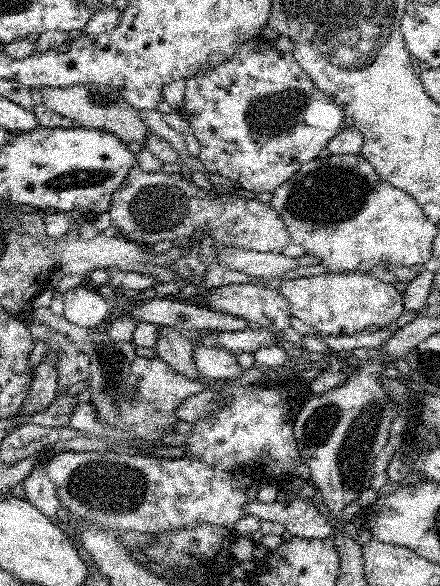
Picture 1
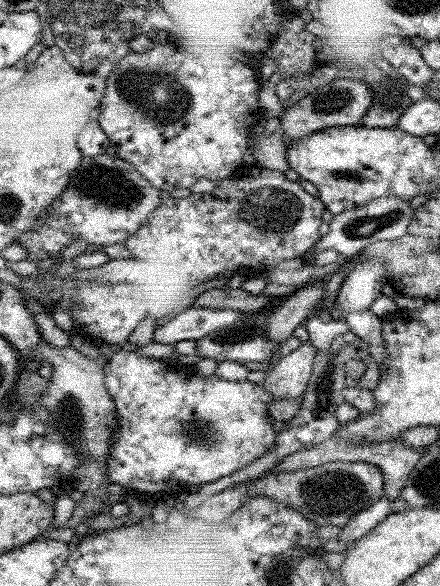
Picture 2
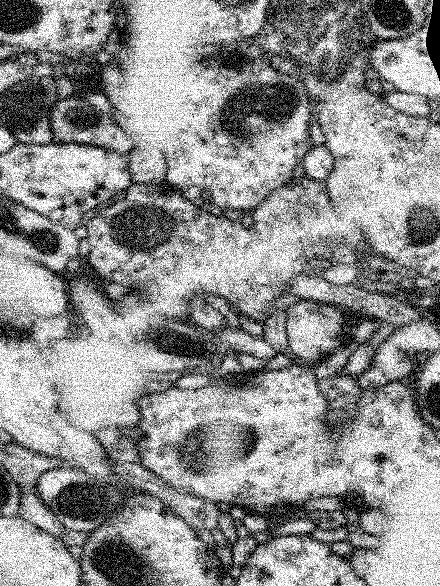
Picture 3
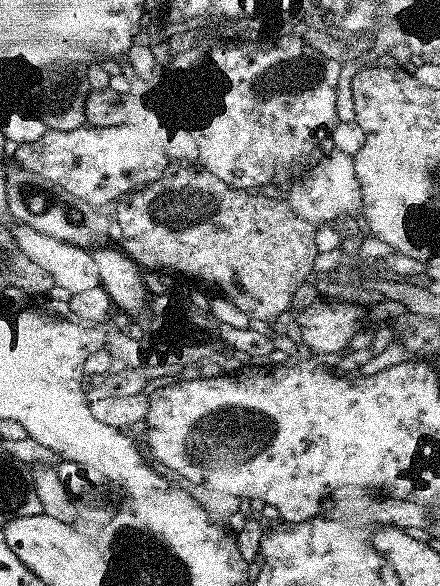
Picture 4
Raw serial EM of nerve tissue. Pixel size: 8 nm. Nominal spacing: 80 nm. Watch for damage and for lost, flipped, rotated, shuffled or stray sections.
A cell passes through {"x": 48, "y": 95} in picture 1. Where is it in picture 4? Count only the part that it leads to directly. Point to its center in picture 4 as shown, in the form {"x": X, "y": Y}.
{"x": 102, "y": 108}

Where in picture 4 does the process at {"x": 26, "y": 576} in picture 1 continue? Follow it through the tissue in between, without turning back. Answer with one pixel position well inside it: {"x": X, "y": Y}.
{"x": 72, "y": 568}

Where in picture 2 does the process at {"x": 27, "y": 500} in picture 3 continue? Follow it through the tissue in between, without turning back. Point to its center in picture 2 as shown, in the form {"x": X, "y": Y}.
{"x": 367, "y": 521}

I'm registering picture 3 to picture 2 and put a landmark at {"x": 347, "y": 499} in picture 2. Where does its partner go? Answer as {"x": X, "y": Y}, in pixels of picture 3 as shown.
{"x": 72, "y": 505}

